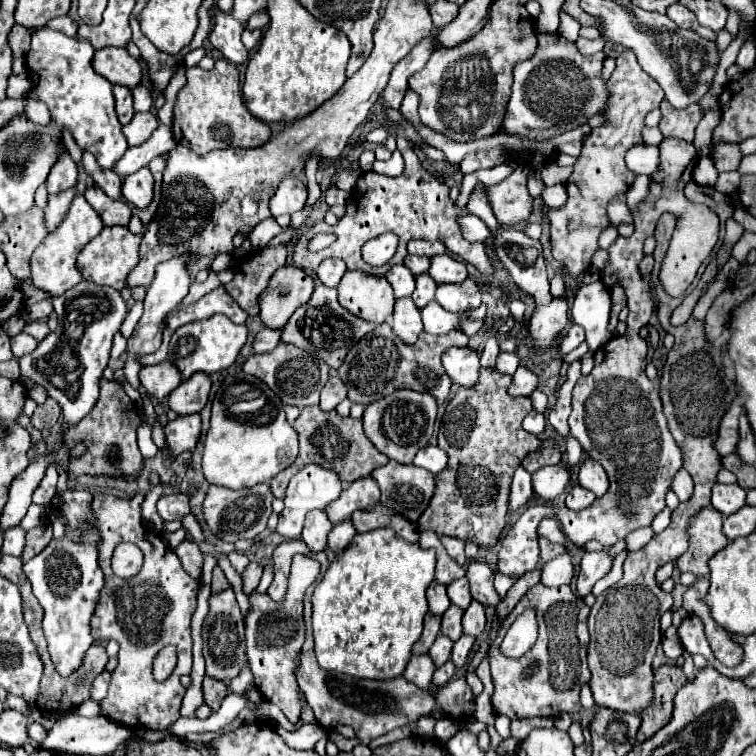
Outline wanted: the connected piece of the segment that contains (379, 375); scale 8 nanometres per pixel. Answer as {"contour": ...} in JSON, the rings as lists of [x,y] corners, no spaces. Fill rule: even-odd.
{"contour":[[[381,324],[361,342],[357,342],[353,350],[349,350],[345,362],[339,368],[339,378],[345,382],[349,390],[349,400],[353,404],[361,402],[363,406],[367,406],[403,388],[429,392],[435,396],[437,404],[443,404],[449,396],[451,380],[441,368],[441,354],[451,346],[467,346],[467,340],[469,338],[461,330],[453,330],[443,336],[429,336],[427,332],[421,332],[415,344],[405,344],[393,334],[389,324]]]}

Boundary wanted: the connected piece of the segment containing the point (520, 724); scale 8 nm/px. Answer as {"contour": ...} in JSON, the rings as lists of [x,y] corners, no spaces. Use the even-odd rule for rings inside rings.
{"contour":[[[525,718],[511,722],[511,736],[513,738],[527,738],[533,728],[551,728],[553,718]]]}

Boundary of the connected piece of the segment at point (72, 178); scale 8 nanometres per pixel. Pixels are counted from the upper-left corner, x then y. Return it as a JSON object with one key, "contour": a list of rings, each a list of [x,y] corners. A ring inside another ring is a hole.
{"contour":[[[61,142],[59,144],[59,156],[57,156],[57,162],[51,166],[51,172],[49,172],[49,178],[47,178],[47,190],[49,194],[57,194],[61,190],[67,190],[71,186],[75,186],[77,182],[77,164],[73,162],[73,158],[69,156],[65,144]]]}

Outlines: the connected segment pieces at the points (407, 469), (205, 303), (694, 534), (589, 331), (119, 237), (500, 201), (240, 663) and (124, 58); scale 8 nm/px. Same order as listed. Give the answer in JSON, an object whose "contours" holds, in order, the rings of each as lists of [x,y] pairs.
{"contours":[[[[389,460],[385,466],[379,466],[377,470],[373,470],[371,474],[375,478],[375,482],[381,488],[381,504],[395,510],[397,514],[409,518],[413,524],[417,524],[419,516],[425,512],[429,498],[433,496],[435,490],[435,476],[423,468],[417,468],[413,464],[405,466],[405,464],[397,464],[395,460]]],[[[219,286],[217,290],[211,290],[209,294],[205,294],[201,300],[197,300],[195,304],[187,306],[185,310],[181,310],[177,316],[173,314],[169,318],[169,330],[175,332],[179,326],[189,324],[189,322],[199,322],[199,320],[207,320],[213,314],[225,314],[229,320],[233,320],[235,324],[245,324],[247,314],[245,310],[241,310],[241,306],[225,292],[223,286]]],[[[701,508],[693,520],[689,520],[689,550],[677,560],[679,572],[691,572],[699,578],[709,574],[709,558],[727,546],[727,538],[721,532],[723,514],[715,508]]],[[[601,280],[591,282],[591,284],[581,284],[573,300],[571,316],[575,324],[585,328],[587,344],[591,352],[601,348],[611,338],[611,334],[607,332],[609,314],[611,314],[609,288]]],[[[105,226],[99,236],[95,236],[77,258],[77,268],[81,270],[85,280],[91,280],[101,286],[111,286],[115,290],[125,288],[127,274],[137,266],[139,262],[139,244],[141,236],[135,236],[129,232],[129,228],[123,226]]],[[[519,164],[515,172],[501,184],[489,186],[487,194],[493,204],[494,214],[500,224],[511,226],[527,221],[531,214],[533,198],[527,194],[529,166]]],[[[225,590],[221,594],[215,594],[209,598],[209,614],[203,622],[203,656],[207,662],[207,676],[217,680],[233,680],[239,676],[239,672],[249,666],[247,654],[245,654],[245,628],[243,628],[243,616],[239,610],[239,604],[235,600],[233,590]]],[[[101,48],[93,56],[93,70],[111,84],[135,88],[141,82],[141,64],[125,48]]]]}

